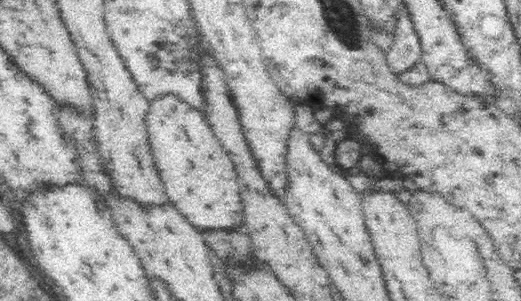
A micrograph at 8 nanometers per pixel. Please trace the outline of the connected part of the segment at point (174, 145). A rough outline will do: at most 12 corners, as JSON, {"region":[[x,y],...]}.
{"region":[[176,94],[150,102],[156,170],[198,228],[238,226],[228,152]]}

